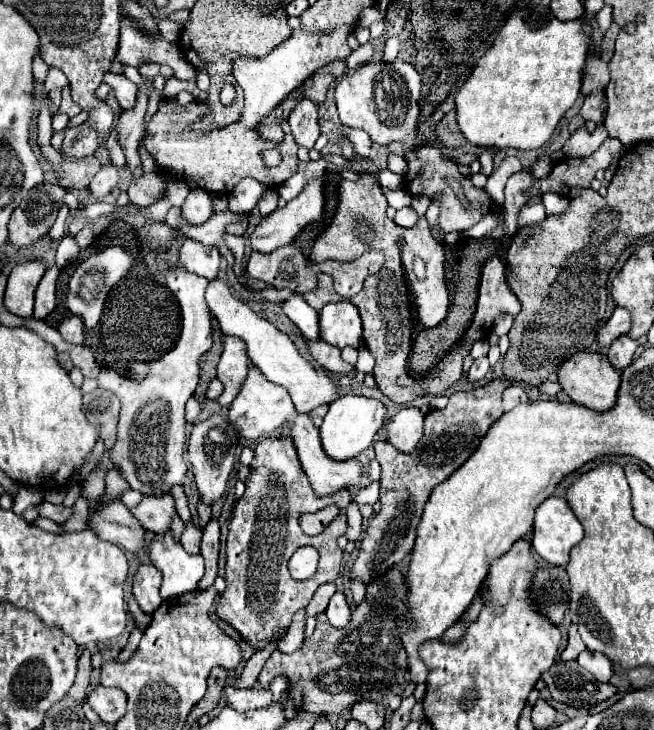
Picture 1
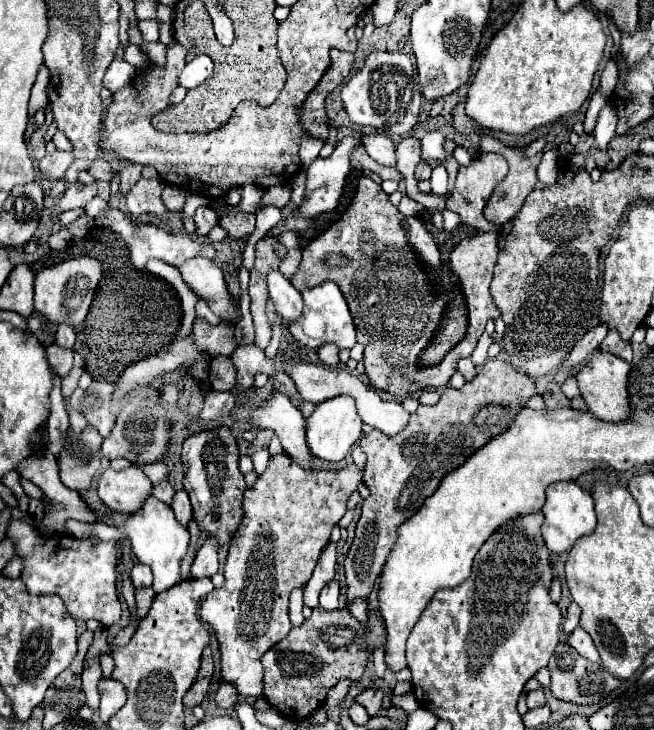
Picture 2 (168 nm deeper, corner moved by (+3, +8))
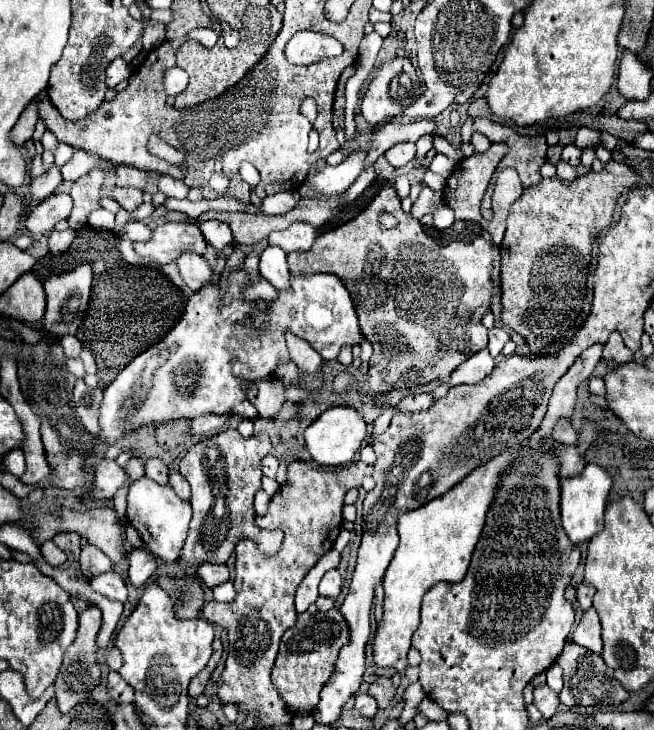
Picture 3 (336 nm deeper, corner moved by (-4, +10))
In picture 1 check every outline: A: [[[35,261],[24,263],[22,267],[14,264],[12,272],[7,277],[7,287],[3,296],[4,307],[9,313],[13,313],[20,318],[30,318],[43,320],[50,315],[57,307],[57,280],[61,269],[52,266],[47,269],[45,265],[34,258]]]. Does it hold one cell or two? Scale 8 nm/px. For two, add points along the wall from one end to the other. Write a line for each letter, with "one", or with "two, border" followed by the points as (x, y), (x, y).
A: two, border (46, 268), (35, 288), (32, 308), (33, 316)

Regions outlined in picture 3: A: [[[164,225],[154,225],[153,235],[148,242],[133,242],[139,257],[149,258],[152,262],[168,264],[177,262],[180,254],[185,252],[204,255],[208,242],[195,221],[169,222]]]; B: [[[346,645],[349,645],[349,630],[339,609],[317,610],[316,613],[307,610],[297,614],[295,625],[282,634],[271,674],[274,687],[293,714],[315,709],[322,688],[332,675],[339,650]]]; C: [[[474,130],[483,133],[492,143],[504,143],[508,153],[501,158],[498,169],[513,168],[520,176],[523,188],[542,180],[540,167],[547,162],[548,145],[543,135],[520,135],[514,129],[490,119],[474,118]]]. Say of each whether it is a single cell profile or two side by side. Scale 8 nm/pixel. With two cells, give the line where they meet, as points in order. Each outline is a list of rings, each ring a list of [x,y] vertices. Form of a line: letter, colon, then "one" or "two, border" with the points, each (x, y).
A: one
B: one
C: one

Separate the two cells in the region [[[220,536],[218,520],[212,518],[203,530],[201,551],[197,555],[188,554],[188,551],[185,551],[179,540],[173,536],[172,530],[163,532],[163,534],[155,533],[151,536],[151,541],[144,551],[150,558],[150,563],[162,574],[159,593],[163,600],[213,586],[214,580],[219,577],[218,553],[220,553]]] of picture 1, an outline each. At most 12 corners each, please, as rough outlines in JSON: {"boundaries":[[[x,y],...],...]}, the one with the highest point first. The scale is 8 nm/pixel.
{"boundaries":[[[212,518],[201,539],[205,573],[199,590],[208,589],[218,576],[220,525]],[[172,530],[144,551],[162,574],[163,600],[199,590],[201,554],[188,554]]]}

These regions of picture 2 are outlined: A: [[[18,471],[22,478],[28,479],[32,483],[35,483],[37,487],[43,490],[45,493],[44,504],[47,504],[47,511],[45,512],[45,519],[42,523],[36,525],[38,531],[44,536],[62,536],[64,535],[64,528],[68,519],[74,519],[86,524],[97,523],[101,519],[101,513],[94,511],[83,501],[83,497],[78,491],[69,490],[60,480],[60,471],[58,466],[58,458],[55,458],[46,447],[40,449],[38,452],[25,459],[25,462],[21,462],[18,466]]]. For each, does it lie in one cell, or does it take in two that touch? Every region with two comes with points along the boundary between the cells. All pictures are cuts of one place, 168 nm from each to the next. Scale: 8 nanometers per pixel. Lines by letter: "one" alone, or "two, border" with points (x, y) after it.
A: one

